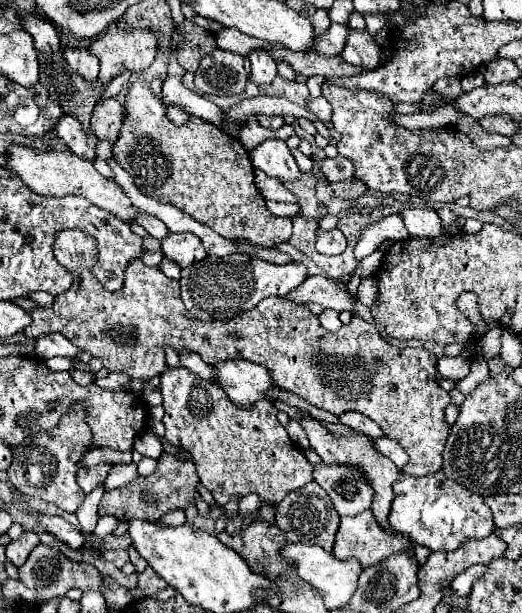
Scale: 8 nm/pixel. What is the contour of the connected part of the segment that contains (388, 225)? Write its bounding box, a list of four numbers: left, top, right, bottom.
[356,215,410,259]

